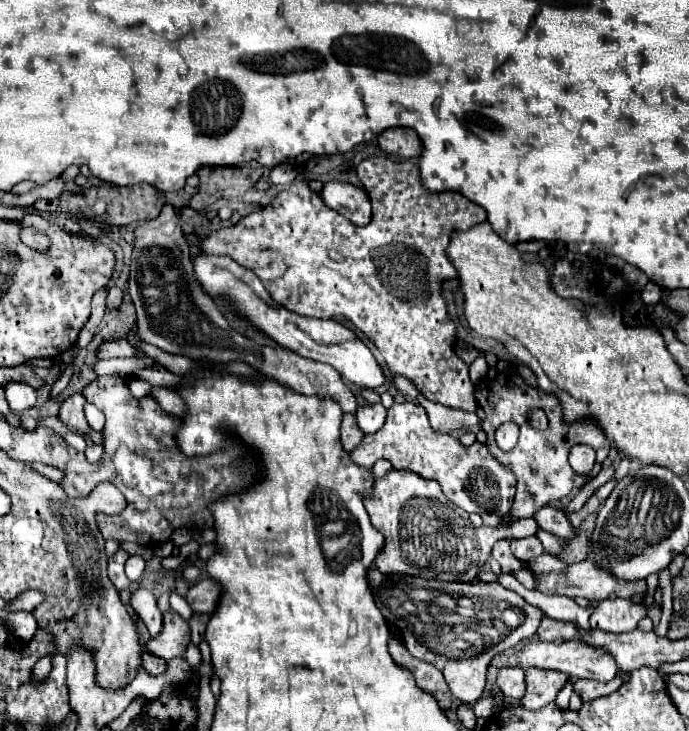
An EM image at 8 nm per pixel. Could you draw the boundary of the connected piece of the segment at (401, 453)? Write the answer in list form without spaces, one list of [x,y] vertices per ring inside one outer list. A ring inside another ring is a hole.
[[[411,401],[393,403],[391,409],[389,409],[389,413],[387,413],[385,425],[377,433],[365,435],[363,441],[361,441],[361,445],[351,451],[351,457],[353,457],[353,461],[357,465],[363,465],[367,469],[371,469],[377,459],[387,459],[387,461],[391,461],[391,465],[395,469],[407,469],[407,471],[419,473],[425,479],[435,479],[435,481],[439,481],[439,485],[443,487],[445,497],[451,503],[455,503],[457,507],[461,507],[467,513],[477,513],[483,519],[483,523],[485,525],[491,525],[491,527],[497,527],[499,525],[499,519],[509,511],[509,505],[511,505],[513,493],[515,493],[515,477],[513,477],[513,473],[509,473],[509,469],[505,465],[501,465],[487,451],[485,445],[473,443],[471,447],[463,447],[459,443],[459,439],[455,439],[453,435],[435,433],[431,429],[431,425],[429,425],[429,419],[427,419],[425,409],[419,403],[411,403]]]

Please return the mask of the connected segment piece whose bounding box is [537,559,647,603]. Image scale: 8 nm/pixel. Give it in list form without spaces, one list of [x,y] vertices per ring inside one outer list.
[[[589,559],[579,561],[575,565],[567,567],[567,575],[559,575],[559,573],[547,573],[547,575],[537,575],[537,591],[545,593],[545,595],[565,595],[565,597],[585,597],[589,601],[603,601],[609,595],[615,597],[635,597],[639,595],[641,599],[645,599],[647,595],[647,583],[641,581],[621,581],[617,577],[613,577],[607,569],[601,569],[601,565],[591,563]]]

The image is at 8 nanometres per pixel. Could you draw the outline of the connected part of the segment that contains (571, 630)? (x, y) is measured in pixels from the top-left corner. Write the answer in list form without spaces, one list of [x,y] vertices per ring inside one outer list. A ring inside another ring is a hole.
[[[543,617],[537,629],[541,641],[555,641],[555,639],[575,639],[579,635],[579,627],[573,621],[559,621],[551,617]]]

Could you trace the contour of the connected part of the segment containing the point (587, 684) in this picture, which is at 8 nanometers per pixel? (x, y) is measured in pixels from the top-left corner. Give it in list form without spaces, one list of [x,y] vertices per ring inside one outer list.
[[[617,671],[617,677],[613,681],[607,681],[607,683],[601,683],[601,681],[577,681],[573,685],[573,689],[581,695],[583,701],[593,701],[593,699],[599,699],[599,697],[605,697],[605,695],[611,695],[613,691],[617,691],[623,683],[623,675],[625,671]]]

